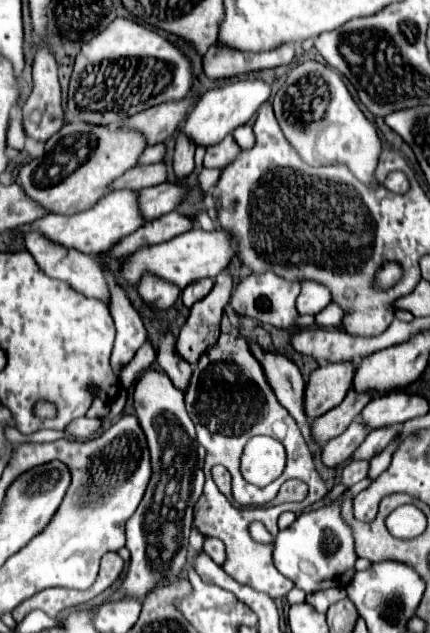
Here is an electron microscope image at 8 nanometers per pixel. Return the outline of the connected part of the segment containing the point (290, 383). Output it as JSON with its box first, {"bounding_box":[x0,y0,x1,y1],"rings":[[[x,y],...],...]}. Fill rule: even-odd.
{"bounding_box":[250,342,312,444],"rings":[[[250,342],[250,350],[256,354],[258,362],[264,366],[264,374],[278,396],[278,402],[290,412],[290,416],[296,420],[302,436],[306,438],[306,444],[312,442],[312,430],[310,430],[310,418],[304,410],[304,378],[300,368],[286,356],[278,352],[264,352],[256,342]]]}

